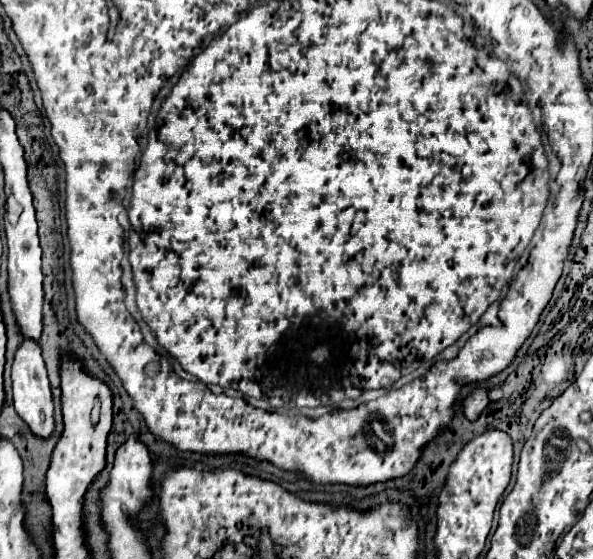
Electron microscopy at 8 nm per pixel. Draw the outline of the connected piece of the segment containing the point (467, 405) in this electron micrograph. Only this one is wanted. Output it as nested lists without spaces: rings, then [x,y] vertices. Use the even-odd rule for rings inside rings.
[[[475,389],[464,401],[464,415],[470,421],[476,421],[478,415],[488,406],[488,393],[484,389]]]

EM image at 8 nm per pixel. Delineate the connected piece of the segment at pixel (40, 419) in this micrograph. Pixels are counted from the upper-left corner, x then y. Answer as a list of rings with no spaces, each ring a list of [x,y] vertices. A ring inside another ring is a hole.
[[[28,339],[20,343],[20,349],[16,351],[12,363],[12,389],[14,389],[16,413],[24,419],[24,423],[30,427],[30,431],[36,437],[48,439],[54,433],[54,403],[52,403],[50,381],[46,375],[46,367],[38,343],[28,343]]]

